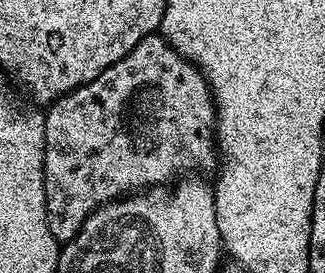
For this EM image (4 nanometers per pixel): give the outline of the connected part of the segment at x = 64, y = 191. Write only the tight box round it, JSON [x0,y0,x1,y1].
[45,35,216,243]

